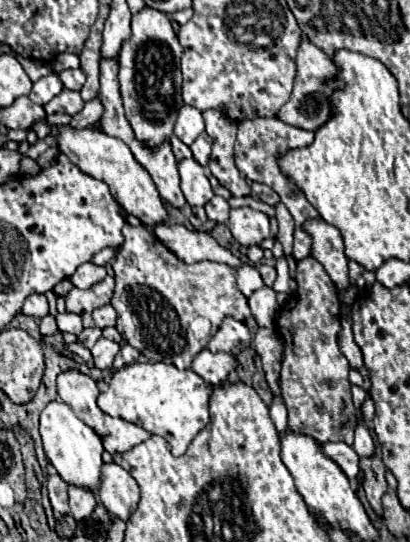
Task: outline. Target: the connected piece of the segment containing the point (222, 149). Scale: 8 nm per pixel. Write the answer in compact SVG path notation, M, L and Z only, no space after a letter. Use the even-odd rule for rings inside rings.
M206 109L202 111L202 117L206 121L206 133L214 137L212 157L210 157L210 171L220 181L222 187L226 187L234 197L248 197L250 185L246 183L246 177L236 169L234 165L234 135L236 125L232 119L222 115L222 111Z

